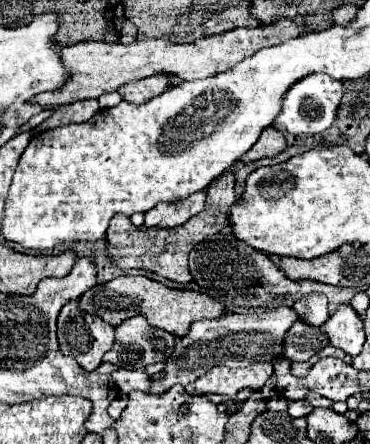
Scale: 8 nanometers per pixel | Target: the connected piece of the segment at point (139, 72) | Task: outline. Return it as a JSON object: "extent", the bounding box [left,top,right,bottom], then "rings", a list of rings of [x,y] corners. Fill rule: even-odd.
{"extent":[28,21,302,107],"rings":[[[276,21],[270,25],[258,25],[258,27],[238,27],[222,35],[212,35],[204,39],[196,39],[192,43],[170,43],[164,39],[150,39],[150,41],[134,41],[130,45],[122,43],[74,43],[60,49],[60,61],[62,65],[72,73],[64,85],[56,91],[40,93],[38,97],[32,97],[28,103],[42,105],[42,107],[60,107],[68,105],[80,99],[98,99],[102,93],[116,91],[120,85],[126,85],[130,81],[138,81],[156,73],[174,73],[176,77],[184,81],[194,79],[206,79],[216,73],[228,71],[242,59],[254,55],[262,47],[272,47],[278,43],[284,43],[292,37],[302,35],[302,27],[294,21]]]}

